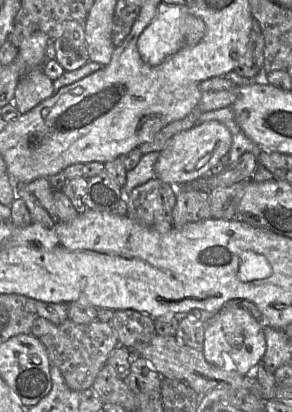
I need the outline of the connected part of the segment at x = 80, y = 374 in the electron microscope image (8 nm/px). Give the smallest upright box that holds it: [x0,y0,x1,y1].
[30,317,119,392]

